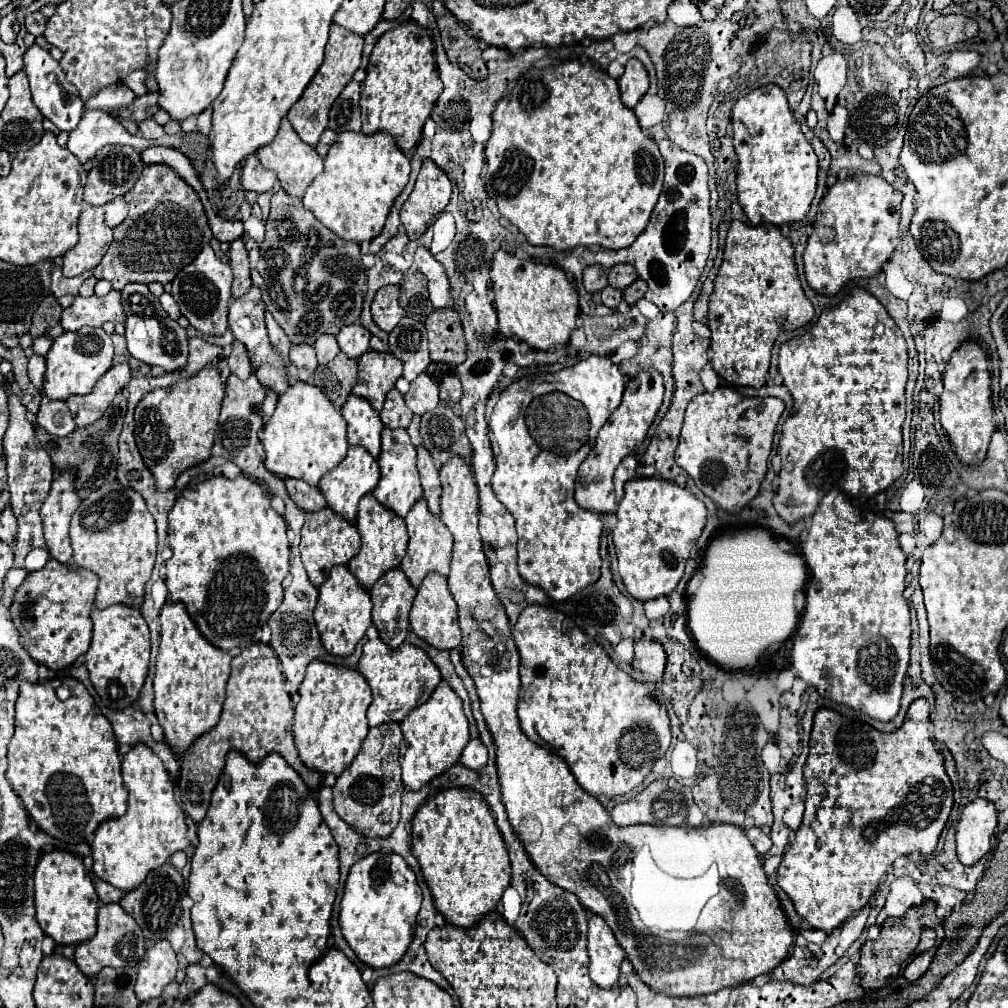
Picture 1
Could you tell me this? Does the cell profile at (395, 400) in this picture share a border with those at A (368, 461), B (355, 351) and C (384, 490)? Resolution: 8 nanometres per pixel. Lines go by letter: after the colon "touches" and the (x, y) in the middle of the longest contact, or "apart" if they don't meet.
A: apart
B: apart
C: touches (395, 428)

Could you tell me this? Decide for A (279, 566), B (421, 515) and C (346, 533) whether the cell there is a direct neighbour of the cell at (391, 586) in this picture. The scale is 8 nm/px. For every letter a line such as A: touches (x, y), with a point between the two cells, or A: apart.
A: apart
B: touches (407, 577)
C: apart

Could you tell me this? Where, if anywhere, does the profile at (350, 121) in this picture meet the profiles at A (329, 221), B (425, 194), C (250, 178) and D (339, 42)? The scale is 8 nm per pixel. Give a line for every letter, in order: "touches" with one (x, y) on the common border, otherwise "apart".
A: touches (349, 130)
B: apart
C: apart
D: touches (334, 101)

